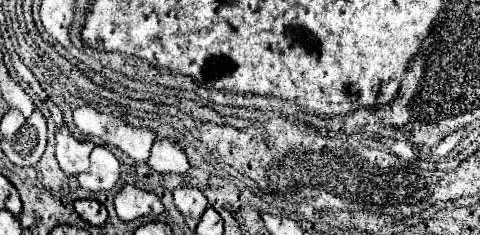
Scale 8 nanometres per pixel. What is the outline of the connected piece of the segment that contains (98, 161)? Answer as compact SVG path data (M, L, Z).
M94 147L90 161L90 173L78 177L80 187L86 191L110 191L120 181L120 161L106 147Z

